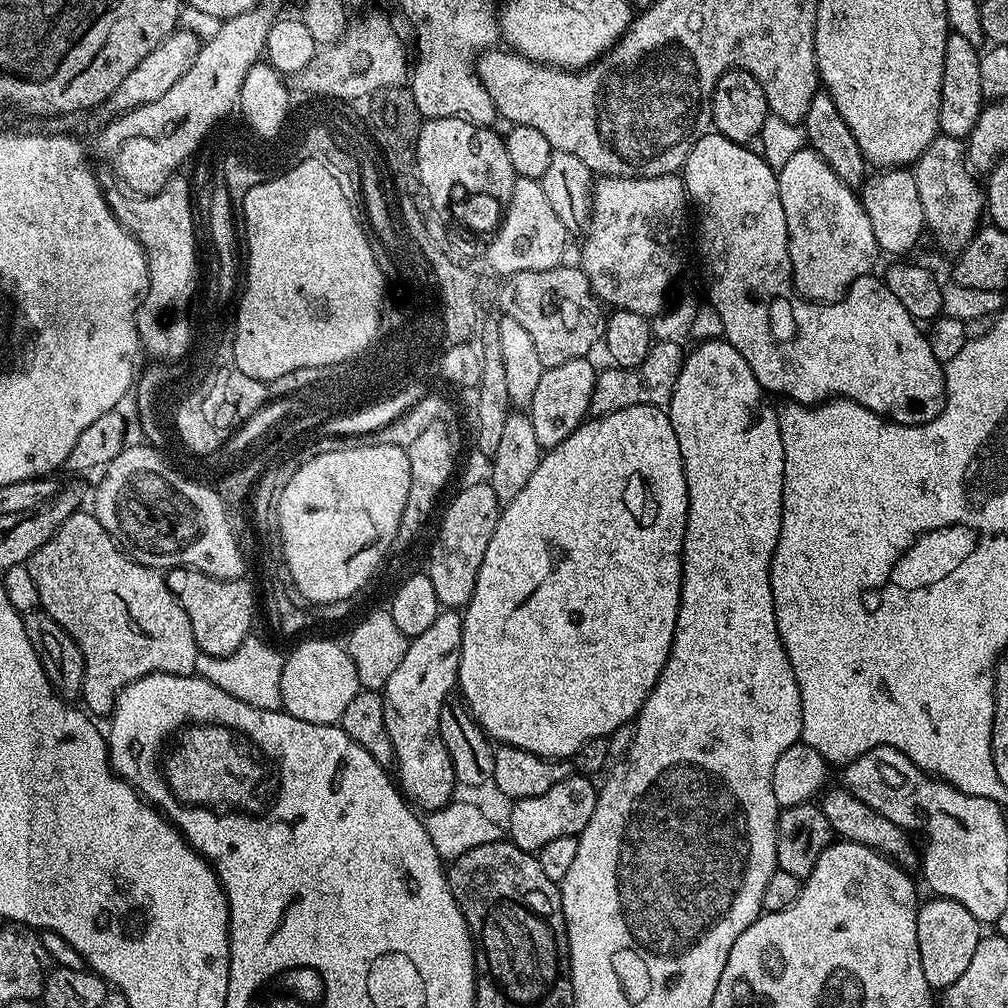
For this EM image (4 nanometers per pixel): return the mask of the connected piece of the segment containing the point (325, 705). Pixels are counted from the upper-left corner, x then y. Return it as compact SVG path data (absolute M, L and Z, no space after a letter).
M308 640L300 644L292 653L287 653L282 670L282 708L294 718L302 722L315 724L336 724L342 718L346 706L361 691L358 682L358 670L354 670L354 662L350 658L347 647L343 643L335 644L332 640Z

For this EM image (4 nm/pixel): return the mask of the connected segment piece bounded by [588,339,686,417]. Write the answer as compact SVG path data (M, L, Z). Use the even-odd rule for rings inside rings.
M659 340L653 343L650 354L638 366L633 368L618 368L608 366L608 369L601 371L594 382L594 394L590 398L589 413L593 417L605 416L614 410L622 410L626 406L638 406L639 404L649 404L655 408L664 408L672 400L674 386L678 382L678 376L684 365L685 349L680 349L681 345L675 340Z

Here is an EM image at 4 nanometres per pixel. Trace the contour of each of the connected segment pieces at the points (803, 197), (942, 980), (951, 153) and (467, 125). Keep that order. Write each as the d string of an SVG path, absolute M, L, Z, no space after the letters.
M808 146L777 171L777 180L786 215L793 289L806 300L836 303L854 281L875 269L876 256L880 254L863 201Z
M928 898L919 905L916 913L918 922L918 958L922 962L922 974L926 974L926 982L934 990L949 988L962 974L966 974L966 966L970 966L970 958L974 958L974 950L978 950L978 942L982 935L982 925L962 906L953 900Z
M943 134L936 135L934 142L930 142L930 146L926 146L926 150L922 150L922 154L916 160L914 175L918 186L918 198L922 198L922 210L927 231L930 236L932 232L937 246L942 251L952 252L951 254L960 253L968 245L972 235L981 227L980 216L982 220L986 212L986 192L981 181L979 184L975 180L977 177L969 165L965 141L955 140Z
M457 116L450 118L425 119L420 126L420 133L416 139L416 162L419 167L418 175L423 174L424 180L429 184L429 192L440 205L448 198L448 192L455 186L465 184L467 188L475 189L480 194L493 195L501 202L507 201L512 192L512 183L517 180L514 166L510 166L510 154L506 154L504 136L501 133L492 132L491 127L475 124L469 120L463 120Z

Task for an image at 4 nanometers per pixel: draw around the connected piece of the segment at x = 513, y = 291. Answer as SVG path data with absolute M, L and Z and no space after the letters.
M583 268L526 270L507 277L501 284L501 313L521 323L526 334L530 334L544 368L593 355L592 347L601 343L606 316L600 313L601 301L592 293Z

